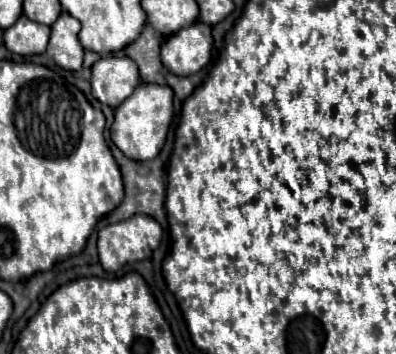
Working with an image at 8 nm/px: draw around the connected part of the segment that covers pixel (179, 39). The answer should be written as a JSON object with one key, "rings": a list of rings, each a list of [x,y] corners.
{"rings":[[[196,21],[162,43],[162,63],[174,75],[192,75],[210,63],[212,29]]]}

